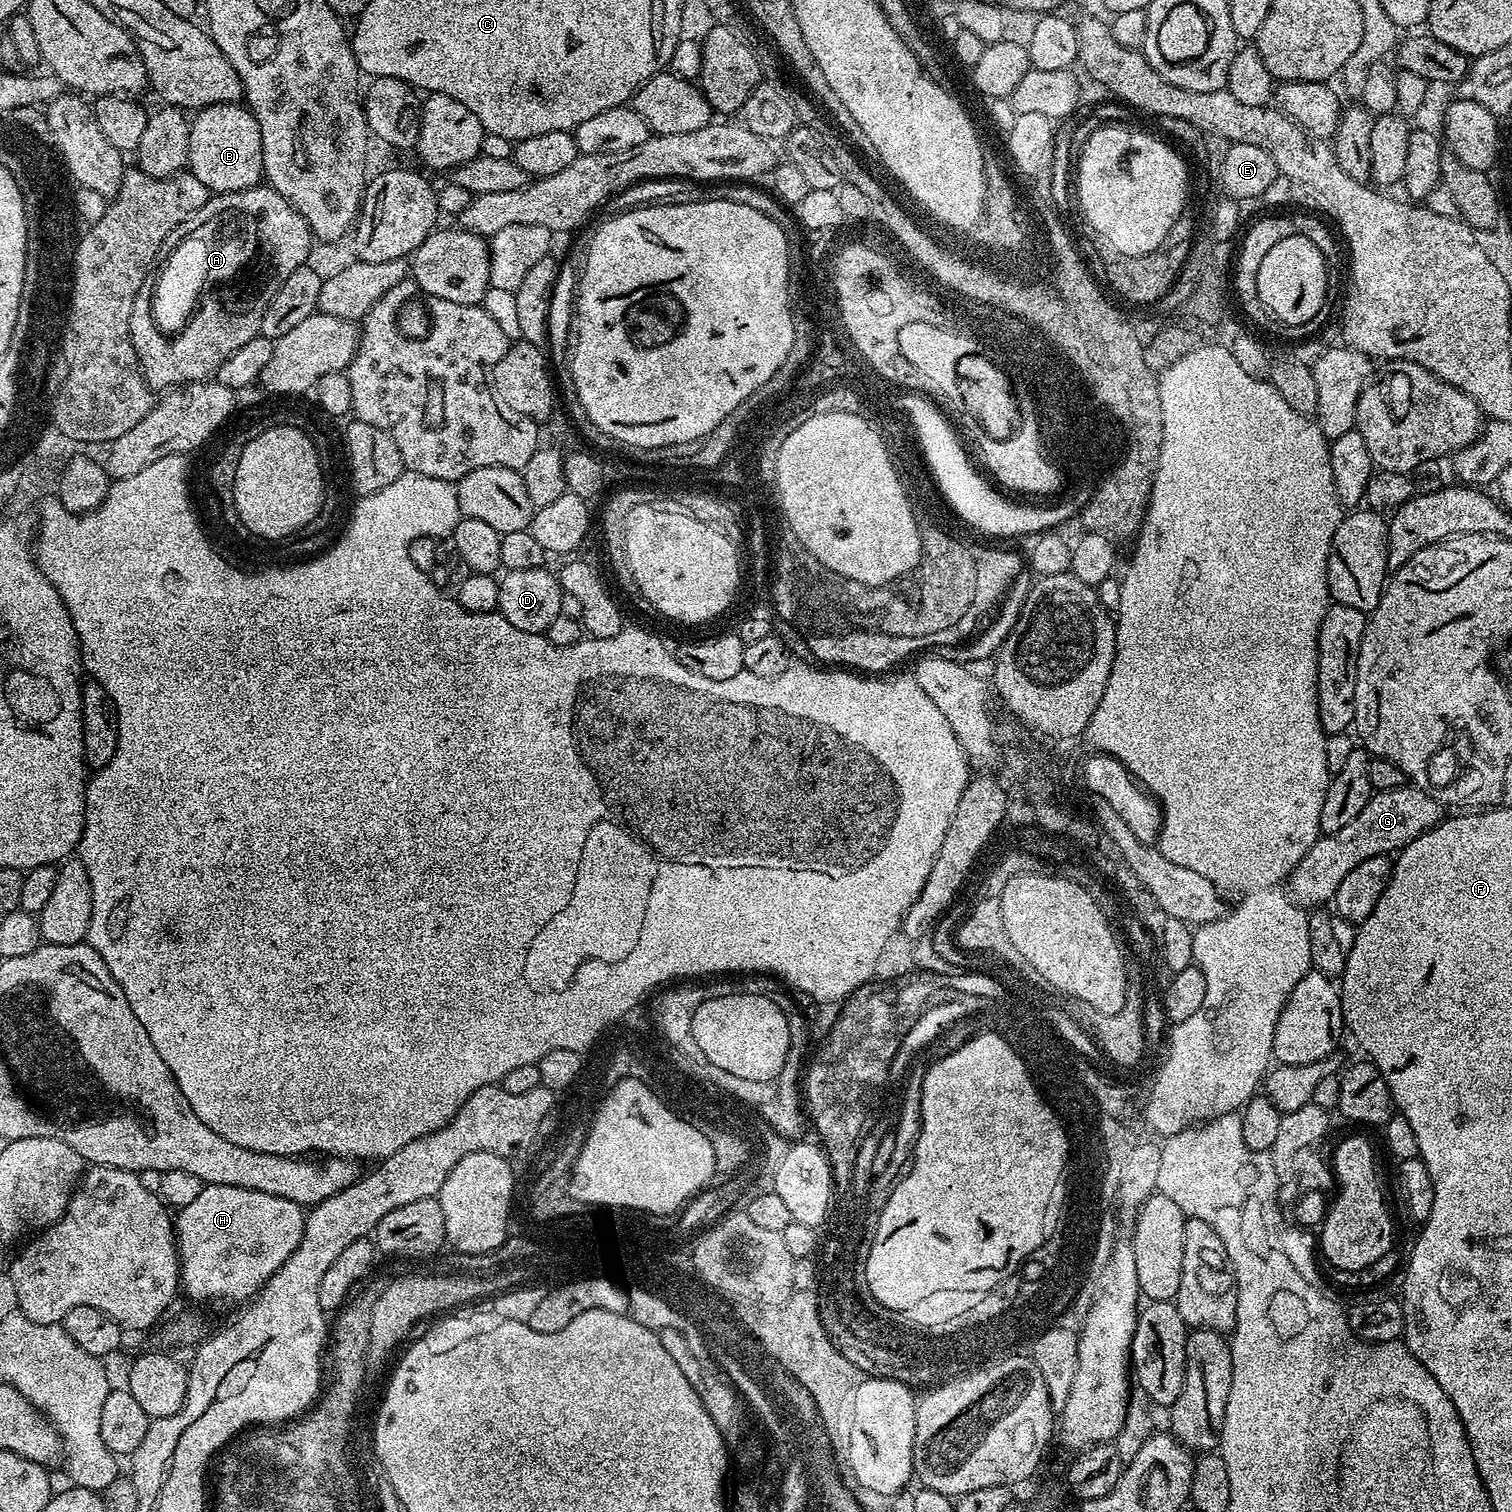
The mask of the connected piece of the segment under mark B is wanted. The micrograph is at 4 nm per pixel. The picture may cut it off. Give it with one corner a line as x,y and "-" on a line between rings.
240,102
208,105
199,109
190,120
188,168
192,176
198,178
198,182
202,182
202,186
206,186
212,194
257,187
265,179
262,162
262,130
258,130
258,122
250,109

